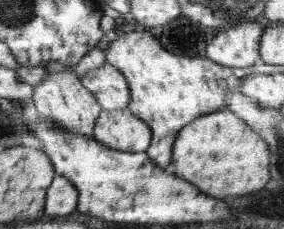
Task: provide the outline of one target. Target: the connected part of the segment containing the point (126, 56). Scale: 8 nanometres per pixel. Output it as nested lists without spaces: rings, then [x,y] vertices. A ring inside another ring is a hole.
[[[146,31],[121,34],[117,39],[110,41],[108,48],[105,49],[105,54],[106,63],[113,65],[124,74],[130,90],[130,101],[127,108],[150,127],[151,142],[145,152],[162,168],[172,163],[172,144],[180,129],[197,117],[223,109],[227,93],[232,90],[240,92],[242,77],[250,73],[250,69],[230,69],[230,67],[218,65],[205,56],[188,57],[184,53],[166,51],[166,48],[158,43],[158,39],[154,39]]]

